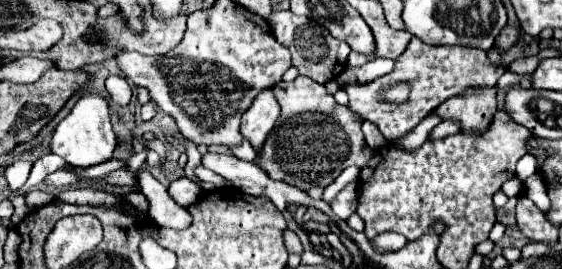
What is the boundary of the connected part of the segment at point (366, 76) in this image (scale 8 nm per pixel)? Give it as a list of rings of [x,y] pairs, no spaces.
[[[372,58],[368,60],[364,66],[360,68],[346,68],[340,76],[338,76],[338,84],[348,84],[348,82],[368,82],[372,78],[390,74],[394,70],[394,62],[386,60],[386,58]]]

